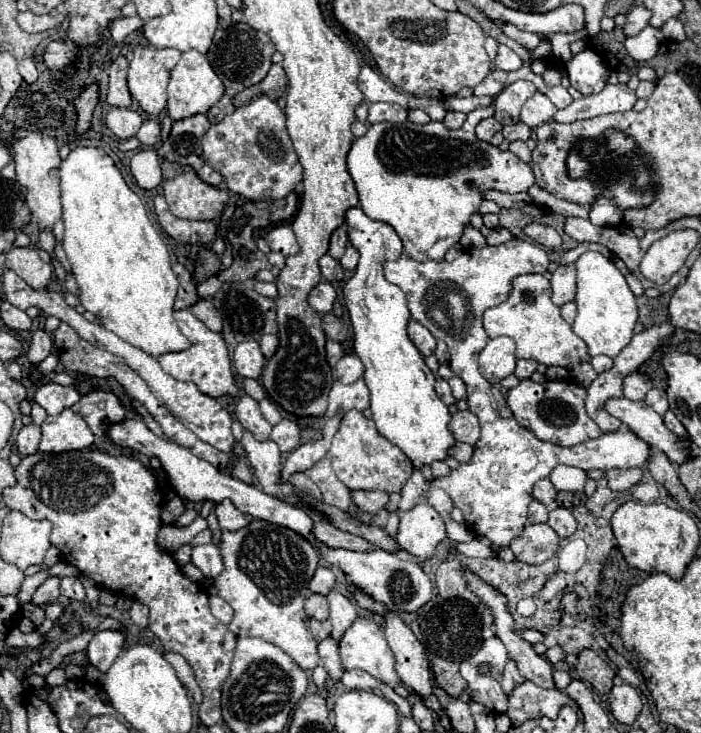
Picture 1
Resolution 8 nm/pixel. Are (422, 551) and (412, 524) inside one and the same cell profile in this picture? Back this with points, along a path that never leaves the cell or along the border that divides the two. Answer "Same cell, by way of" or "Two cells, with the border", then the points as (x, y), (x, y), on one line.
Same cell, by way of (419, 545)

